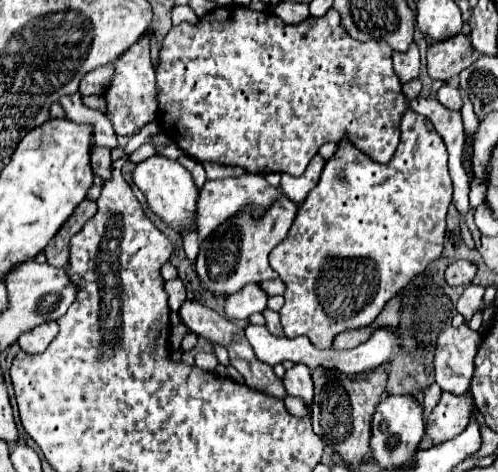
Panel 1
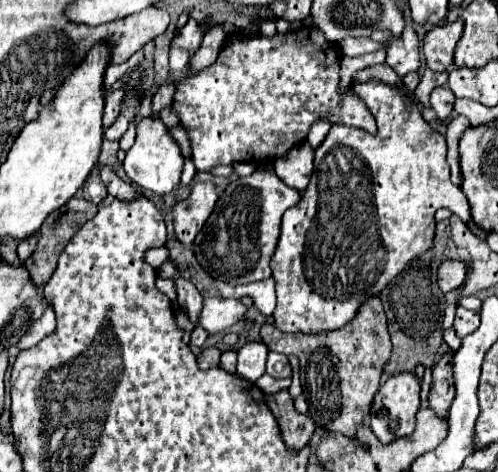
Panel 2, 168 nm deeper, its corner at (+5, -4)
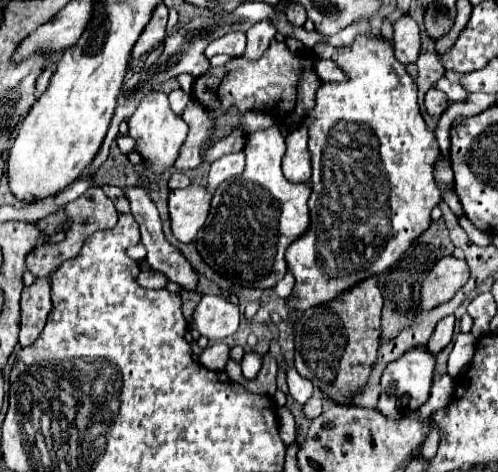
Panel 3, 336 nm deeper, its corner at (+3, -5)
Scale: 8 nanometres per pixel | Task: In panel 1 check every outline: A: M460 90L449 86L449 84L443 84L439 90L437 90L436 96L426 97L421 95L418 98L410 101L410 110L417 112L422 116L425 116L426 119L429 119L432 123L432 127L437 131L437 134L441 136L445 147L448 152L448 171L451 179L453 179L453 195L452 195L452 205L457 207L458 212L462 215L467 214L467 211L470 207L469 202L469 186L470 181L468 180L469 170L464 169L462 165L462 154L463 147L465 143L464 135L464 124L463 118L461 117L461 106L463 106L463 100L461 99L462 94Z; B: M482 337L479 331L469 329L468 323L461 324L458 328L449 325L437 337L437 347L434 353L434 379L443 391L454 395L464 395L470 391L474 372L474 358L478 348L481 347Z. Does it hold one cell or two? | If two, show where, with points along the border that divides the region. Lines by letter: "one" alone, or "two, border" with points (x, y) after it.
A: two, border (435, 96), (449, 109), (458, 111)
B: one

